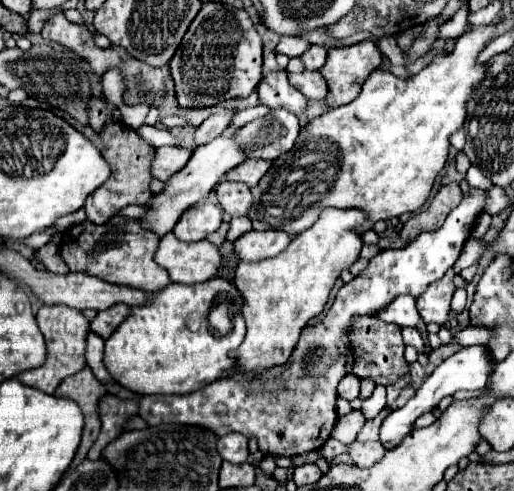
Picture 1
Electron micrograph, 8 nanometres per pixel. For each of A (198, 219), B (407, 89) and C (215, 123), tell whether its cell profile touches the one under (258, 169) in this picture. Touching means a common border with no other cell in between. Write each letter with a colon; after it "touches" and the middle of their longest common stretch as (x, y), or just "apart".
A: apart
B: touches (264, 175)
C: apart

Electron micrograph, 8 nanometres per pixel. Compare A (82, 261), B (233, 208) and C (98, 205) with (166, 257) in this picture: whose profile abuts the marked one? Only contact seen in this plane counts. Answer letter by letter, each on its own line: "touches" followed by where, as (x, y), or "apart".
A: touches (160, 264)
B: apart
C: apart

